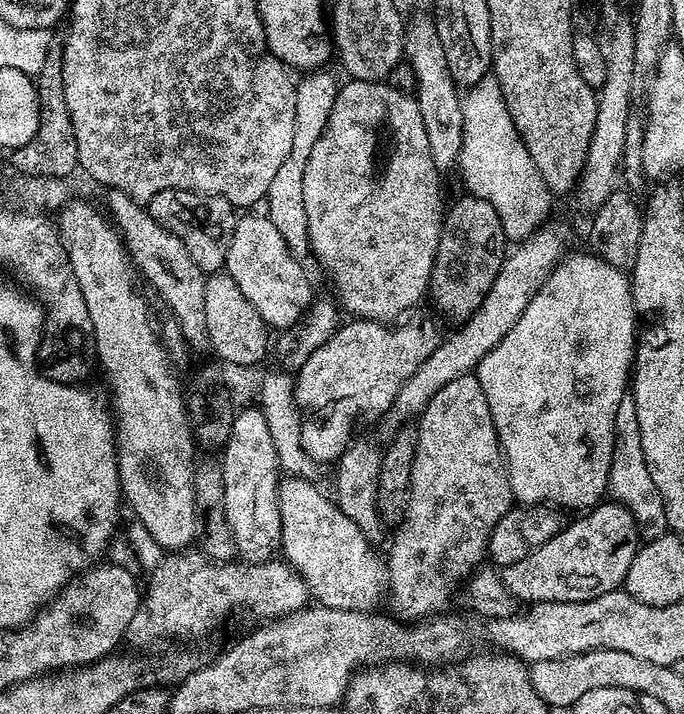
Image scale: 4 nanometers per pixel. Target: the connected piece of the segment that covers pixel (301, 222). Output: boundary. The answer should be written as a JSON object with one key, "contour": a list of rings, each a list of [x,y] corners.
{"contour":[[[312,70],[301,76],[304,77],[296,84],[294,139],[290,145],[290,155],[283,160],[282,167],[275,172],[266,197],[268,220],[274,222],[278,234],[282,234],[282,242],[286,242],[288,249],[297,258],[304,258],[304,255],[307,257],[310,252],[306,206],[302,206],[302,178],[306,175],[306,162],[310,158],[310,150],[314,150],[314,142],[318,142],[318,138],[324,132],[324,127],[328,124],[338,87],[338,80],[335,80],[328,70]]]}

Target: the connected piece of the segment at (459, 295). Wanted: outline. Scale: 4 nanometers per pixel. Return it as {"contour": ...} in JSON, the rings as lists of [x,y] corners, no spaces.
{"contour":[[[464,194],[453,208],[451,205],[447,209],[440,231],[432,280],[428,283],[433,306],[448,320],[463,322],[470,319],[482,298],[486,298],[490,286],[494,286],[494,278],[498,278],[498,270],[502,270],[505,255],[504,227],[498,218],[498,210],[482,198]]]}

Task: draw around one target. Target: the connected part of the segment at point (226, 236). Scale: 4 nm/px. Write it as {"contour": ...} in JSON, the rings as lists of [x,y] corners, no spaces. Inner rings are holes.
{"contour":[[[171,188],[154,194],[146,205],[148,212],[174,238],[186,246],[186,254],[194,258],[194,262],[206,274],[221,271],[226,262],[226,254],[230,246],[230,238],[236,229],[237,209],[226,198],[209,196],[203,192],[187,192]]]}

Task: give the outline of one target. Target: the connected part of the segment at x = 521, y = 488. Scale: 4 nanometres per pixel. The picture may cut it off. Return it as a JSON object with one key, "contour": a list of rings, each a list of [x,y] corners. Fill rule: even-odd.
{"contour":[[[585,250],[585,252],[576,252],[573,256],[565,255],[561,259],[545,280],[544,285],[530,298],[518,322],[510,326],[510,332],[506,334],[506,338],[502,338],[502,342],[498,342],[482,358],[474,374],[482,386],[482,394],[486,394],[486,406],[490,406],[490,418],[494,422],[496,436],[500,439],[500,451],[504,453],[504,462],[508,466],[508,481],[513,501],[524,506],[555,506],[560,510],[565,510],[564,508],[587,510],[596,507],[605,499],[608,492],[610,462],[614,452],[614,418],[618,414],[618,402],[622,402],[622,398],[630,388],[637,339],[638,317],[632,301],[632,285],[629,277],[621,269],[607,264],[601,256]]]}

